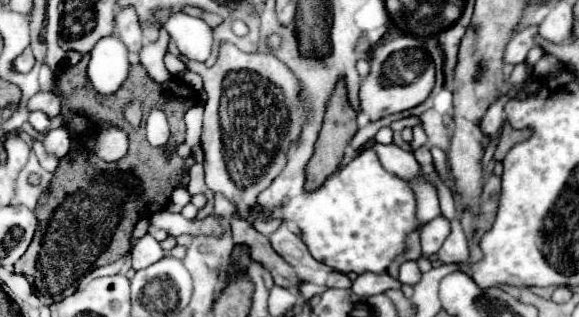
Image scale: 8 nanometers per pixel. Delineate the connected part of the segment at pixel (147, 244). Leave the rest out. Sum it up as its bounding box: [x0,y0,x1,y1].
[131,235,165,269]

